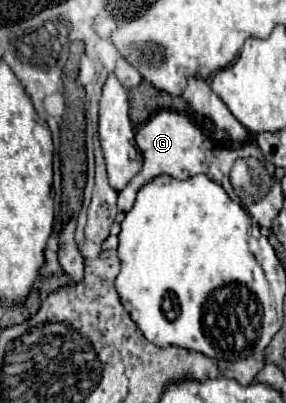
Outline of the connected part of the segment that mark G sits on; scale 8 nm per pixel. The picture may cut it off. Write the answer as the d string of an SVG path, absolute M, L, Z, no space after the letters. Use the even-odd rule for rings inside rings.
M162 110L162 112L154 114L148 122L144 122L140 126L140 130L136 132L136 144L142 150L144 166L128 182L128 186L122 192L118 192L118 208L122 212L128 212L134 206L138 190L144 184L148 184L150 180L154 180L156 176L168 174L176 180L186 180L186 178L202 172L202 174L206 174L208 178L214 180L214 168L228 168L228 172L230 172L230 166L236 158L248 158L248 156L260 158L258 146L254 146L254 144L242 146L242 148L238 148L238 152L228 152L228 148L224 148L218 142L212 142L210 138L206 138L186 114L174 112L174 110ZM226 156L234 156L234 158L226 158ZM198 166L202 166L202 168L198 168Z

